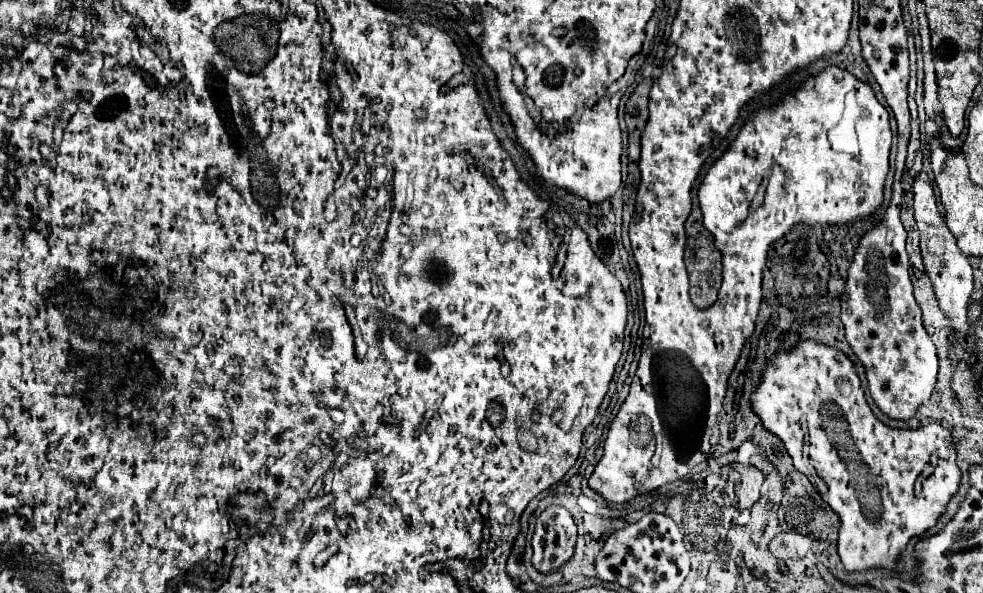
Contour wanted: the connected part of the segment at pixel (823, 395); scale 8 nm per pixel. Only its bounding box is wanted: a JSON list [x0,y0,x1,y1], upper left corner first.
[749,340,961,572]

